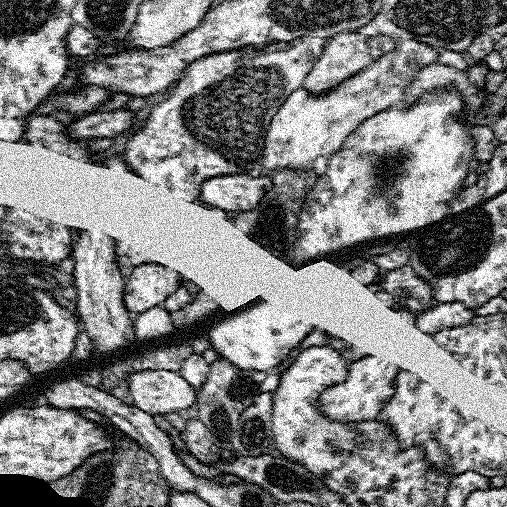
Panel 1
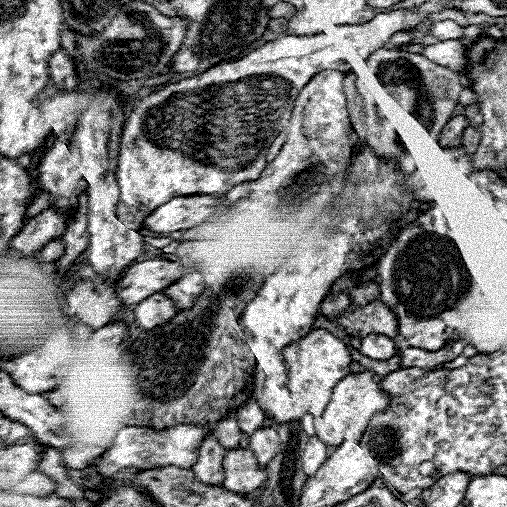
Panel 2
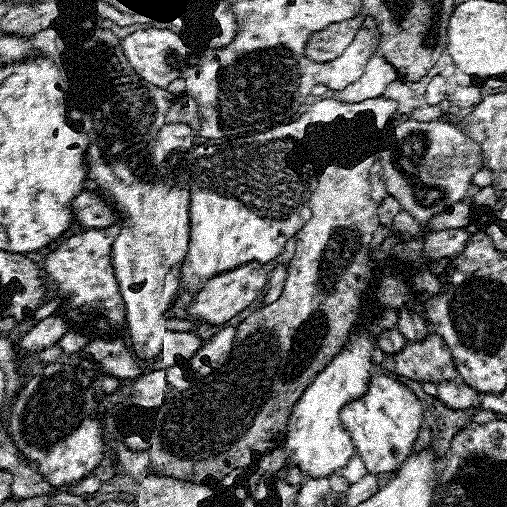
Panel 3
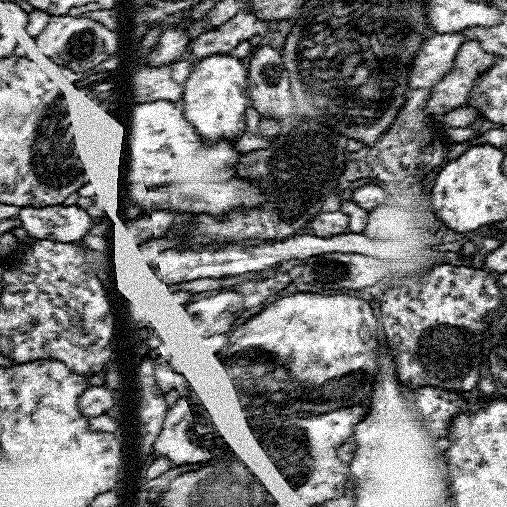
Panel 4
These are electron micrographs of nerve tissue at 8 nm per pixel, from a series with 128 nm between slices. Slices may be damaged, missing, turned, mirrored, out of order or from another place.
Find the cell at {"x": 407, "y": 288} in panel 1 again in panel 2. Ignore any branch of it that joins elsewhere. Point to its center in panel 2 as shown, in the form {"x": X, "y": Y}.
{"x": 376, "y": 318}

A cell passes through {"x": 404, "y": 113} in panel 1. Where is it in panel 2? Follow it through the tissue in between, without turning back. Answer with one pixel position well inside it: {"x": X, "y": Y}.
{"x": 358, "y": 228}

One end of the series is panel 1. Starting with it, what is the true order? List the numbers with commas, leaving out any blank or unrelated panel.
1, 2, 3, 4

